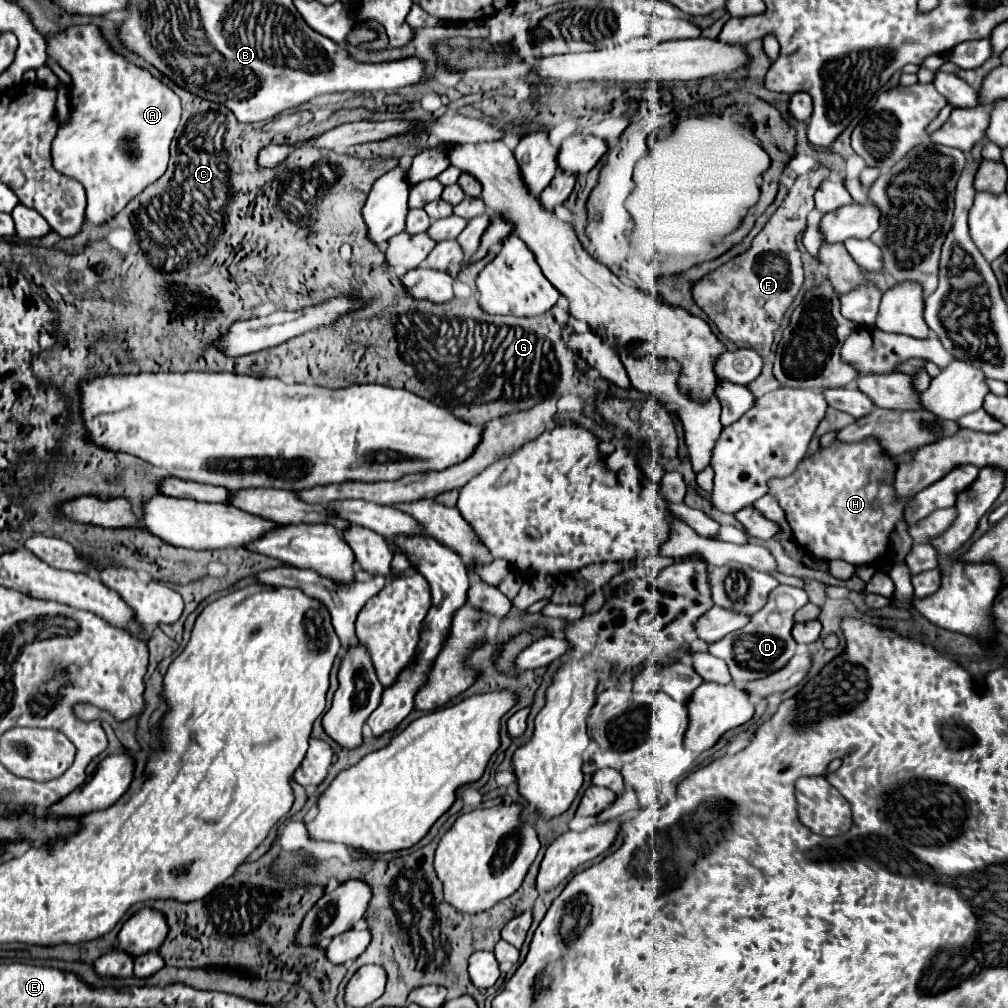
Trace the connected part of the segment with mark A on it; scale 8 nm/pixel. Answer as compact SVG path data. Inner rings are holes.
M94 24L68 26L62 32L46 36L46 54L58 62L72 78L70 82L70 118L58 128L52 142L52 164L64 176L80 182L86 190L86 216L94 224L102 224L118 214L128 200L140 194L148 184L156 182L168 166L170 142L180 122L180 98L160 78L116 54L102 30Z

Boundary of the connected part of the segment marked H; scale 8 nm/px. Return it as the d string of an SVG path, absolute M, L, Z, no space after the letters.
M868 436L860 442L834 440L826 448L818 448L812 456L800 460L796 470L786 478L770 478L768 494L778 500L786 512L786 520L798 534L798 544L818 560L844 560L854 566L872 566L890 558L890 536L898 522L904 522L904 510L914 498L898 498L894 488L896 462L884 452L878 438Z

